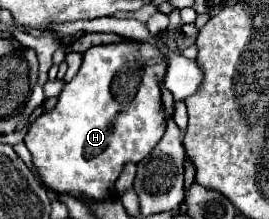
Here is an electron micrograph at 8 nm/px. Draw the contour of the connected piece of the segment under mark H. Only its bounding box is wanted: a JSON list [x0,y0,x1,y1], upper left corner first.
[25,29,181,201]

